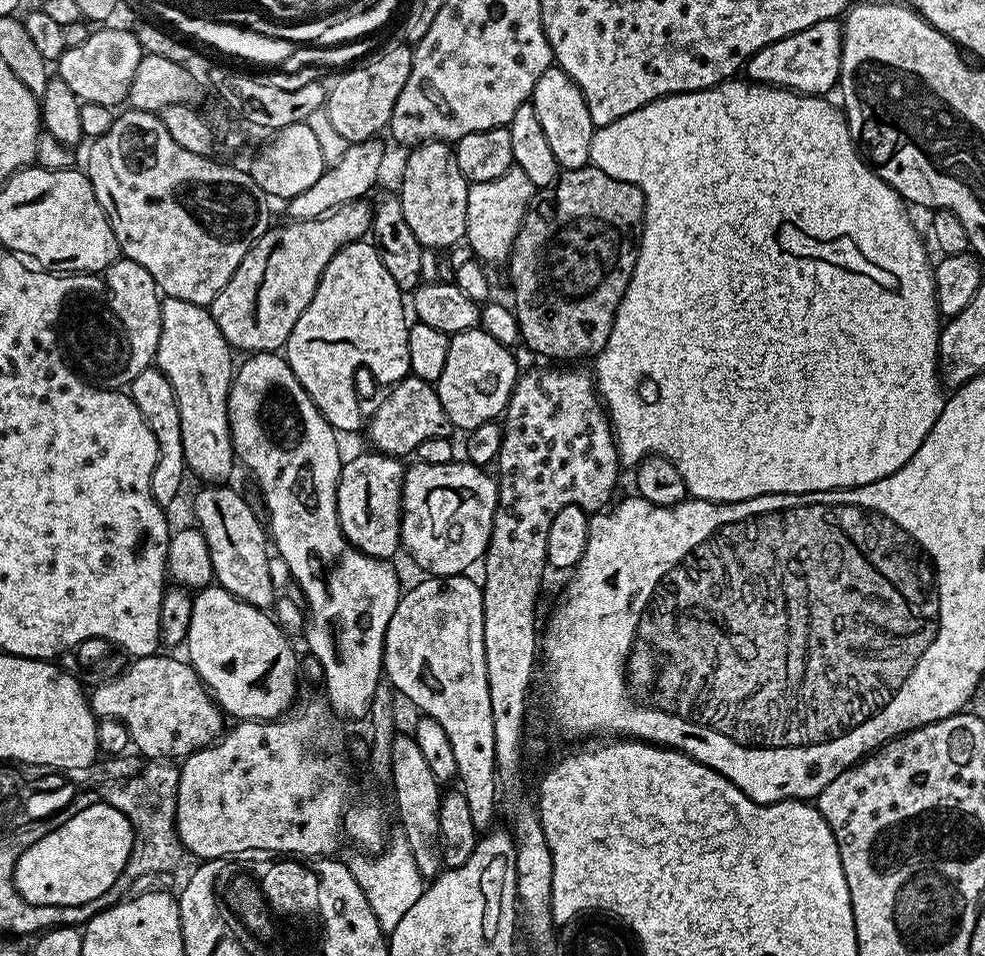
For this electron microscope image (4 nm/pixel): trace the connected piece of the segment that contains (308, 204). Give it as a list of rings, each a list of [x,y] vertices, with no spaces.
[[[383,139],[367,140],[357,144],[349,144],[344,156],[337,165],[325,167],[322,178],[310,186],[310,190],[302,190],[302,194],[294,194],[294,198],[287,201],[286,212],[292,220],[313,220],[319,216],[326,216],[329,212],[349,204],[355,200],[365,199],[368,191],[376,184],[380,171],[384,168]]]

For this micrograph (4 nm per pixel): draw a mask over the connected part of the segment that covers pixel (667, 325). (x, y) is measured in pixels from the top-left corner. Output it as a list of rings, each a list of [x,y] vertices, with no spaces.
[[[733,78],[733,79],[730,79],[730,80],[723,80],[723,82],[721,82],[721,83],[720,83],[720,84],[716,84],[716,85],[714,85],[714,86],[713,86],[713,88],[707,88],[707,89],[706,89],[706,90],[702,90],[702,91],[701,91],[701,92],[683,92],[683,93],[682,93],[682,94],[674,94],[674,95],[673,95],[673,96],[664,96],[664,97],[663,97],[663,98],[662,98],[662,99],[661,99],[661,100],[655,100],[655,101],[654,101],[654,102],[650,102],[650,103],[649,103],[649,104],[647,104],[647,105],[646,105],[646,106],[642,106],[642,107],[641,107],[641,108],[639,108],[639,109],[638,109],[638,110],[634,110],[634,114],[626,114],[626,118],[618,118],[618,122],[610,122],[610,126],[602,126],[602,127],[601,127],[601,128],[599,128],[599,129],[598,129],[598,156],[599,156],[599,152],[600,152],[600,160],[598,160],[598,167],[599,167],[599,168],[601,168],[601,169],[602,169],[602,171],[604,171],[604,172],[605,172],[605,173],[606,173],[606,174],[610,174],[610,175],[611,175],[611,176],[619,176],[619,177],[620,177],[620,179],[622,179],[622,180],[625,180],[625,181],[626,181],[626,182],[630,182],[630,183],[631,183],[631,184],[633,184],[633,185],[634,185],[634,186],[638,186],[638,187],[639,187],[639,188],[640,188],[640,189],[641,189],[641,190],[642,190],[642,194],[643,194],[643,195],[644,195],[644,229],[643,229],[643,230],[641,230],[641,232],[640,232],[640,243],[639,243],[639,245],[638,245],[638,247],[637,247],[637,249],[636,249],[636,265],[635,265],[635,266],[634,266],[634,270],[633,270],[633,271],[632,271],[632,277],[631,277],[631,278],[630,278],[630,282],[629,282],[629,283],[628,283],[628,285],[627,285],[627,286],[626,286],[626,294],[625,294],[625,295],[624,295],[624,297],[623,297],[623,298],[622,298],[622,302],[621,302],[621,303],[620,303],[620,305],[619,305],[619,306],[618,306],[618,310],[617,310],[617,311],[616,311],[616,321],[615,321],[615,322],[614,322],[614,326],[613,326],[613,327],[612,327],[612,329],[611,329],[611,330],[610,330],[610,338],[609,338],[609,339],[608,339],[608,341],[607,341],[607,342],[606,342],[606,346],[605,346],[605,347],[604,347],[604,348],[603,348],[603,350],[602,350],[602,351],[600,351],[600,355],[599,355],[599,356],[597,356],[597,357],[595,357],[595,360],[594,360],[594,364],[596,364],[596,372],[595,372],[595,371],[594,371],[594,379],[595,379],[595,381],[596,381],[596,390],[597,390],[597,393],[598,393],[598,395],[599,395],[599,397],[600,397],[600,399],[601,399],[601,401],[602,401],[602,403],[603,403],[603,405],[604,405],[604,407],[605,407],[605,409],[606,409],[606,411],[607,411],[607,414],[608,414],[608,418],[609,418],[609,420],[611,420],[611,422],[612,422],[612,436],[613,436],[613,438],[615,438],[615,440],[616,440],[616,449],[617,449],[617,450],[618,450],[618,454],[619,454],[619,455],[620,455],[620,462],[621,462],[621,465],[624,465],[624,466],[628,466],[628,464],[629,464],[629,466],[635,466],[635,465],[637,465],[637,464],[639,464],[639,463],[640,463],[640,461],[641,461],[641,460],[644,460],[644,459],[645,459],[645,458],[646,458],[646,457],[647,457],[647,456],[664,456],[664,457],[665,457],[665,458],[667,458],[667,460],[668,460],[668,461],[670,461],[670,462],[671,462],[671,464],[672,464],[672,465],[673,465],[673,466],[675,466],[675,468],[676,468],[676,469],[677,469],[677,470],[678,470],[678,474],[682,474],[682,478],[683,478],[683,479],[684,479],[684,481],[685,481],[685,482],[686,482],[686,486],[687,486],[687,487],[688,487],[688,491],[689,491],[689,493],[691,493],[691,495],[692,495],[692,496],[693,496],[693,497],[695,497],[695,499],[697,499],[697,500],[712,500],[712,501],[714,501],[714,503],[715,503],[715,504],[733,504],[733,503],[734,503],[734,502],[742,502],[742,501],[743,501],[743,500],[749,500],[749,499],[750,499],[750,498],[758,498],[758,497],[759,497],[759,496],[765,496],[765,495],[766,495],[766,494],[802,494],[802,493],[803,493],[803,492],[835,492],[835,491],[837,491],[837,490],[839,490],[839,489],[842,489],[842,488],[857,488],[857,487],[858,487],[858,486],[866,486],[866,485],[867,485],[867,484],[869,484],[869,483],[870,483],[870,482],[878,482],[878,481],[879,481],[879,480],[881,480],[881,479],[882,479],[882,478],[886,478],[886,477],[887,477],[887,476],[889,476],[889,475],[890,475],[890,474],[894,474],[894,470],[898,470],[898,469],[899,469],[899,468],[901,468],[901,467],[902,467],[902,466],[906,466],[906,462],[910,462],[910,458],[914,458],[914,454],[915,454],[915,453],[916,453],[916,451],[917,451],[917,450],[918,450],[918,446],[922,446],[922,442],[923,442],[923,441],[924,441],[924,439],[925,439],[925,438],[926,438],[926,434],[930,434],[930,430],[931,430],[931,429],[932,429],[932,427],[933,427],[933,426],[934,426],[934,422],[938,422],[938,414],[942,414],[942,410],[943,410],[943,409],[944,409],[944,402],[945,402],[945,399],[946,399],[946,396],[945,396],[945,393],[944,393],[944,392],[943,392],[943,391],[942,391],[942,385],[941,385],[941,383],[940,383],[940,329],[941,329],[941,327],[942,327],[942,317],[941,317],[941,314],[940,314],[940,312],[939,312],[939,311],[938,311],[938,309],[937,309],[937,308],[936,308],[936,274],[935,274],[935,271],[934,271],[934,268],[933,268],[933,265],[932,265],[932,264],[931,264],[931,263],[930,263],[930,264],[929,264],[929,265],[928,265],[928,252],[927,252],[927,250],[926,250],[926,249],[924,249],[924,240],[923,240],[923,238],[922,238],[922,237],[920,237],[920,232],[919,232],[919,230],[918,230],[918,229],[916,229],[916,224],[915,224],[915,222],[914,222],[914,221],[912,221],[912,216],[911,216],[911,214],[910,214],[910,213],[908,213],[908,211],[910,211],[910,208],[909,208],[909,205],[908,205],[908,204],[907,204],[907,203],[906,203],[906,202],[905,202],[905,201],[904,201],[904,200],[903,200],[903,199],[902,199],[902,197],[900,197],[900,196],[899,196],[899,194],[898,194],[898,193],[897,193],[897,192],[896,192],[896,191],[895,191],[895,190],[894,190],[894,189],[892,189],[892,188],[891,188],[891,186],[889,186],[889,185],[888,185],[888,184],[887,184],[887,183],[886,183],[886,182],[885,182],[885,180],[883,180],[883,179],[882,179],[882,178],[881,178],[881,176],[880,176],[880,175],[878,175],[878,174],[877,174],[877,172],[875,172],[875,170],[873,170],[873,169],[872,169],[872,168],[871,168],[871,167],[870,167],[870,165],[869,165],[869,163],[868,163],[868,161],[867,161],[867,159],[865,159],[865,157],[864,157],[864,156],[863,156],[863,155],[862,155],[862,152],[861,152],[861,149],[859,149],[859,148],[857,148],[857,146],[856,146],[856,143],[854,143],[854,142],[853,142],[853,141],[852,141],[852,135],[851,135],[851,134],[850,134],[850,130],[849,130],[849,129],[848,129],[848,121],[847,121],[847,119],[846,119],[846,117],[845,117],[845,115],[844,115],[844,113],[843,113],[843,111],[841,111],[841,109],[840,109],[840,108],[839,108],[839,107],[837,107],[837,105],[836,105],[836,108],[835,108],[835,106],[834,106],[834,105],[832,105],[832,104],[831,104],[831,102],[830,102],[830,101],[828,101],[828,98],[825,98],[825,97],[824,97],[824,96],[803,96],[803,95],[802,95],[802,94],[801,94],[801,93],[800,93],[800,92],[791,92],[791,91],[790,91],[790,89],[789,89],[789,88],[773,88],[773,87],[772,87],[772,85],[771,85],[771,84],[754,84],[754,83],[751,83],[751,82],[749,82],[749,81],[748,81],[748,80],[747,80],[747,79],[744,79],[744,78]]]

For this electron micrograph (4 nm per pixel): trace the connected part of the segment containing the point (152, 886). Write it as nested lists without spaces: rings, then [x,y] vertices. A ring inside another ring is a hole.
[[[138,754],[109,757],[106,763],[108,764],[104,768],[105,774],[120,781],[105,790],[102,796],[103,803],[114,806],[114,810],[122,810],[122,814],[126,814],[126,818],[132,823],[135,840],[132,843],[127,866],[115,880],[114,886],[105,894],[91,900],[99,911],[104,911],[105,908],[110,908],[127,897],[128,890],[133,884],[137,895],[171,889],[172,880],[164,874],[174,871],[181,864],[182,856],[186,854],[176,830],[179,767],[168,758],[146,763],[145,759]],[[144,764],[148,765],[144,768]],[[128,777],[130,777],[129,780],[122,780]]]

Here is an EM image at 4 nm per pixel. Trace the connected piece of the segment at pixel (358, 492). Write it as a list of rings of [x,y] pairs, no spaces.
[[[367,450],[353,460],[345,459],[340,466],[336,487],[336,509],[342,534],[358,551],[387,560],[401,551],[400,491],[404,485],[405,465],[397,457],[384,452]]]

